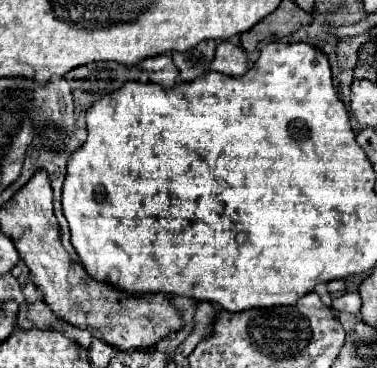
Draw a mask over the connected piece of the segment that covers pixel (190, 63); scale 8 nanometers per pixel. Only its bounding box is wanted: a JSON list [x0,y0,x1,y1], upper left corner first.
[171,40,217,82]

